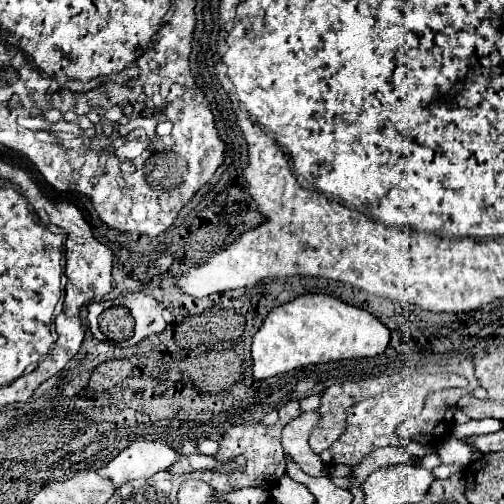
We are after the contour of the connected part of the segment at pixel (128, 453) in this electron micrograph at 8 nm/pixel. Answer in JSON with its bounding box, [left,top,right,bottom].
[98,440,182,488]

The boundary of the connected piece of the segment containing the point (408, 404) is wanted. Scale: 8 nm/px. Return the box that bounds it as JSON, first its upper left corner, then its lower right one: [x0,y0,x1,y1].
[322,372,468,468]

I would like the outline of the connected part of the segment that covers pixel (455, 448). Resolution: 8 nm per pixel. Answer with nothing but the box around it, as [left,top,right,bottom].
[438,438,472,466]

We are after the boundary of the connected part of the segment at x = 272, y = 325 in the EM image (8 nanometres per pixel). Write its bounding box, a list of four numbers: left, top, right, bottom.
[252,294,390,380]

